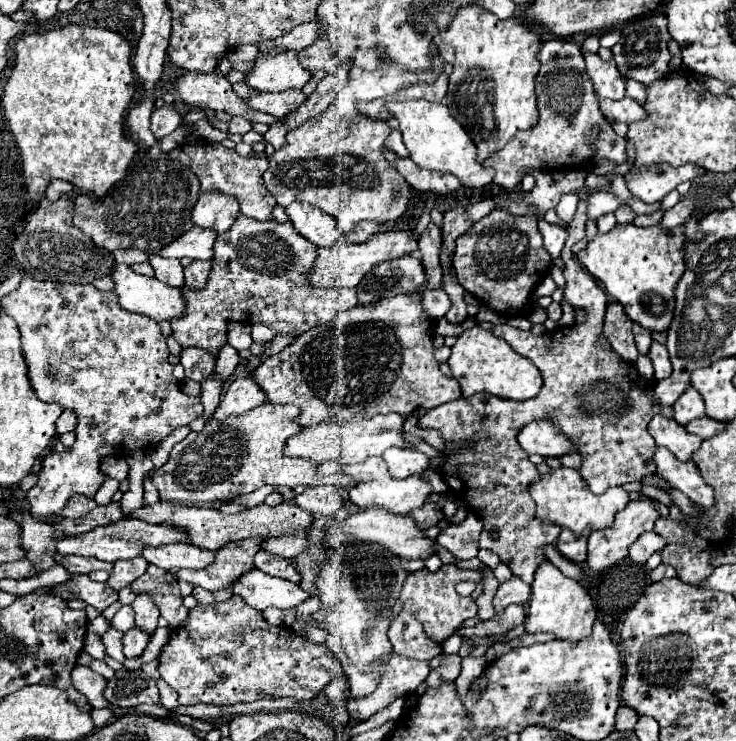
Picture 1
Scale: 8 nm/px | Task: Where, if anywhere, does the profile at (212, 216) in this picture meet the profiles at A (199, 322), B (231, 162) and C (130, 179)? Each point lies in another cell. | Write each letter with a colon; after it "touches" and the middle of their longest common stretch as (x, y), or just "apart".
A: touches (230, 226)
B: touches (225, 193)
C: touches (192, 210)

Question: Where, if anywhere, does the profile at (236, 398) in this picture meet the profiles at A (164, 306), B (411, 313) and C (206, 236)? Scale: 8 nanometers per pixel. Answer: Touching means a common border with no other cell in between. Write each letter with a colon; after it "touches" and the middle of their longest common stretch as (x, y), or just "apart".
A: apart
B: touches (259, 386)
C: apart

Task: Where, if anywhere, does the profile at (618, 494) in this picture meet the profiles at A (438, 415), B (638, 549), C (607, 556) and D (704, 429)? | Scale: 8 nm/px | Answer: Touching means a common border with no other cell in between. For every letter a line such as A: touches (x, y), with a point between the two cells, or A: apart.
A: touches (535, 506)
B: apart
C: touches (613, 519)
D: apart

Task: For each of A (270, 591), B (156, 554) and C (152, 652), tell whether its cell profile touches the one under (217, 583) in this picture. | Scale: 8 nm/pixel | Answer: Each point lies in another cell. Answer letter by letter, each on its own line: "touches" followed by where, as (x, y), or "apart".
A: touches (243, 576)
B: touches (198, 569)
C: apart

